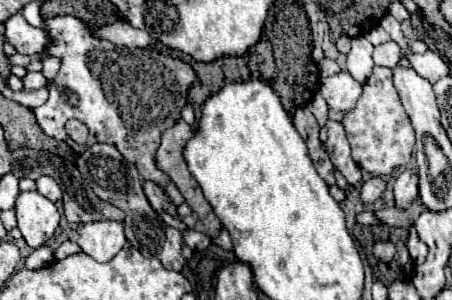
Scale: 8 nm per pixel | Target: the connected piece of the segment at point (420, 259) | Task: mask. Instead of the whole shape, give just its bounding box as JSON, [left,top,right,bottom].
[407,226,428,265]

